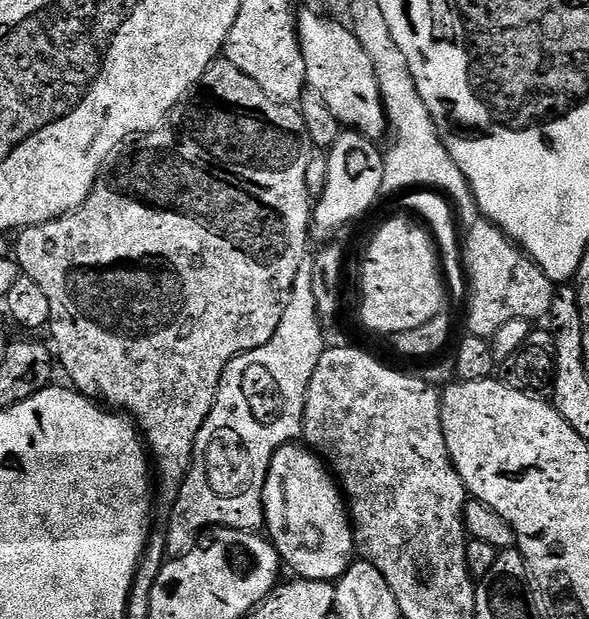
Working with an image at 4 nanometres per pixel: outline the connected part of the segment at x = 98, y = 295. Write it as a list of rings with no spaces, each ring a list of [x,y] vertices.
[[[218,58],[206,70],[206,74],[200,79],[198,85],[200,97],[189,106],[183,109],[184,117],[177,122],[176,128],[168,128],[169,126],[161,126],[154,132],[150,132],[139,137],[140,145],[132,148],[120,161],[117,159],[111,165],[112,173],[105,175],[103,179],[93,188],[92,193],[88,196],[88,201],[81,208],[76,208],[72,212],[67,212],[65,216],[54,218],[50,222],[42,222],[36,224],[32,228],[23,229],[19,233],[20,236],[20,256],[18,255],[18,263],[25,273],[31,274],[38,278],[45,292],[52,299],[52,306],[55,312],[55,320],[51,325],[52,332],[56,335],[55,347],[61,348],[58,352],[58,360],[64,363],[64,368],[68,371],[68,376],[73,385],[82,392],[96,398],[99,397],[105,405],[111,406],[116,410],[123,410],[125,413],[131,414],[133,417],[140,416],[138,424],[141,429],[148,431],[146,440],[149,445],[156,447],[156,456],[154,452],[154,464],[160,467],[160,476],[164,479],[164,488],[172,494],[179,493],[182,481],[189,475],[190,469],[194,463],[194,457],[198,447],[200,431],[202,426],[208,420],[208,415],[212,413],[213,406],[216,405],[216,395],[220,392],[220,383],[224,380],[224,371],[230,366],[230,362],[234,358],[238,358],[242,353],[254,350],[258,346],[266,346],[266,342],[270,342],[270,338],[274,338],[278,326],[282,323],[283,315],[287,313],[287,308],[291,306],[294,299],[292,291],[296,288],[296,279],[300,276],[300,271],[304,268],[304,259],[308,256],[308,231],[313,231],[312,214],[314,211],[314,192],[308,189],[308,175],[312,172],[312,151],[314,145],[312,135],[308,129],[308,123],[304,121],[303,111],[299,107],[293,106],[291,103],[283,100],[275,100],[268,91],[254,78],[250,78],[238,70],[238,66],[234,66],[226,58]]]

